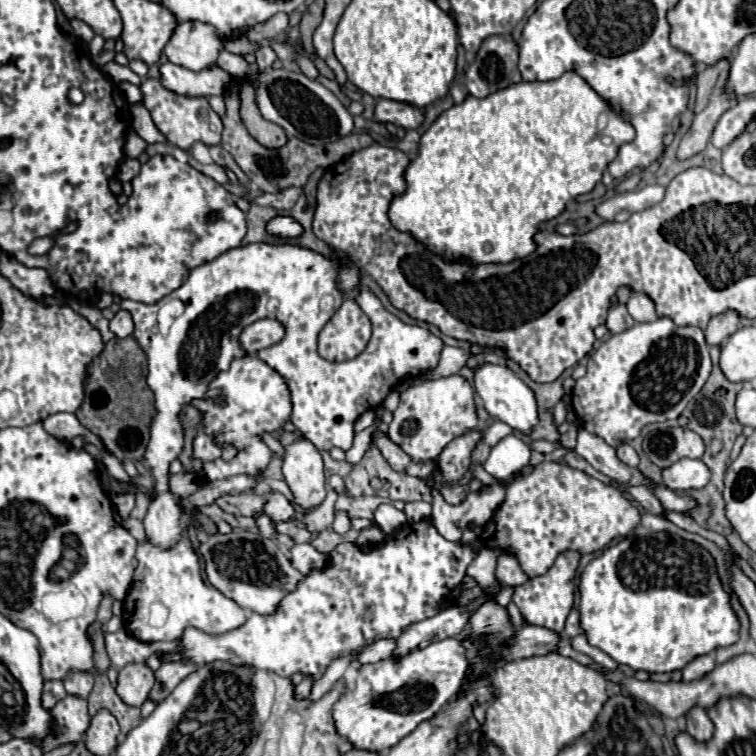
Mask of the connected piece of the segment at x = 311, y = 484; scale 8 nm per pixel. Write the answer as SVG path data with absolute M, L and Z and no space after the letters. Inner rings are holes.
M297 440L285 448L283 474L293 494L293 504L307 512L325 500L325 476L319 450L307 440Z

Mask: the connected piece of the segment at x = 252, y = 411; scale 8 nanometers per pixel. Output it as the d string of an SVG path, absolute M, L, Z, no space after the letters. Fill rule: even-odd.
M245 354L243 358L233 358L229 370L219 372L215 380L211 380L205 398L191 400L191 406L195 406L203 414L203 432L211 436L219 448L223 444L237 448L237 456L227 462L227 476L261 474L273 456L261 434L281 430L291 416L291 396L287 380L261 358L251 354ZM219 398L223 398L225 404L219 404Z

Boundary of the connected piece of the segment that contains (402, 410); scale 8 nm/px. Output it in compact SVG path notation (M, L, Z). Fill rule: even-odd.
M455 374L439 380L417 380L401 392L401 402L389 424L389 438L401 446L411 460L427 462L437 458L447 442L477 428L477 424L479 420L475 412L473 388L463 376Z

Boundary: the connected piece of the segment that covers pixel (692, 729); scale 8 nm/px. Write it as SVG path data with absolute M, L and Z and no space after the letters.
M693 706L687 712L687 732L697 740L697 742L707 742L713 736L713 722L707 716L707 710L701 706Z

